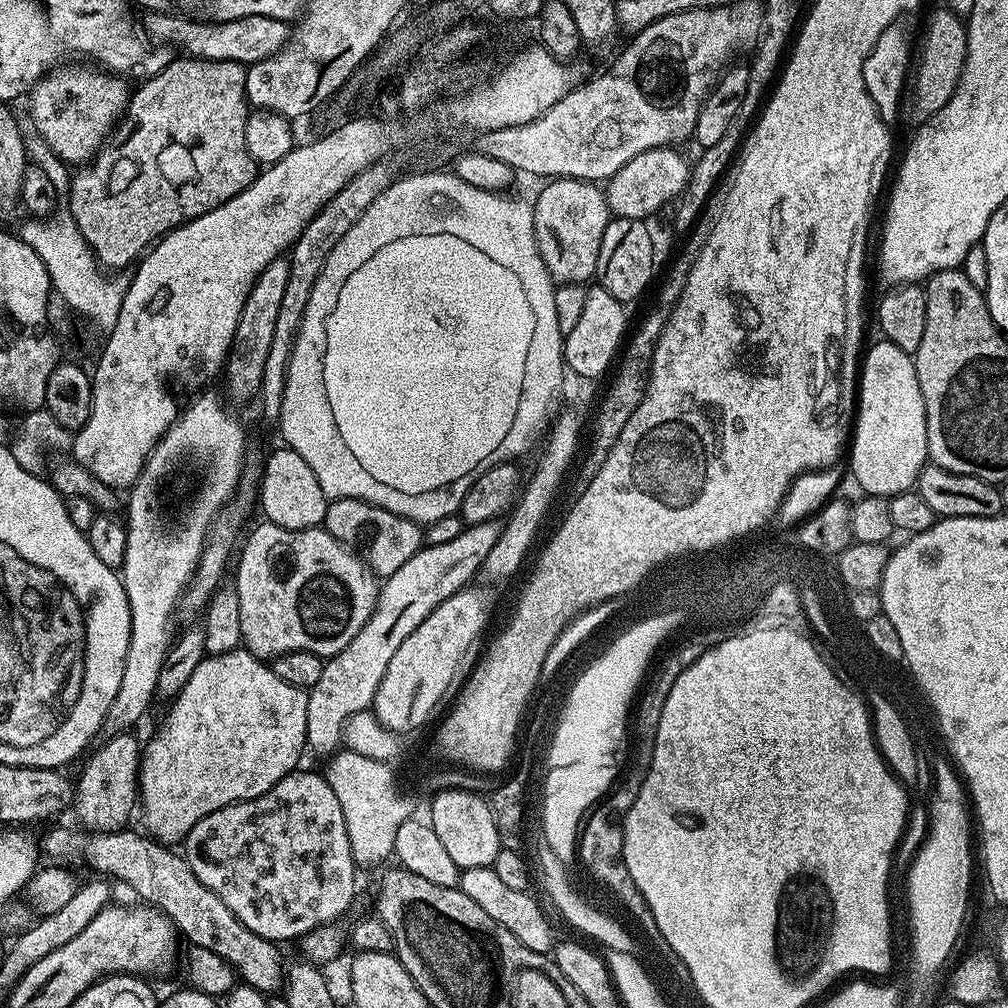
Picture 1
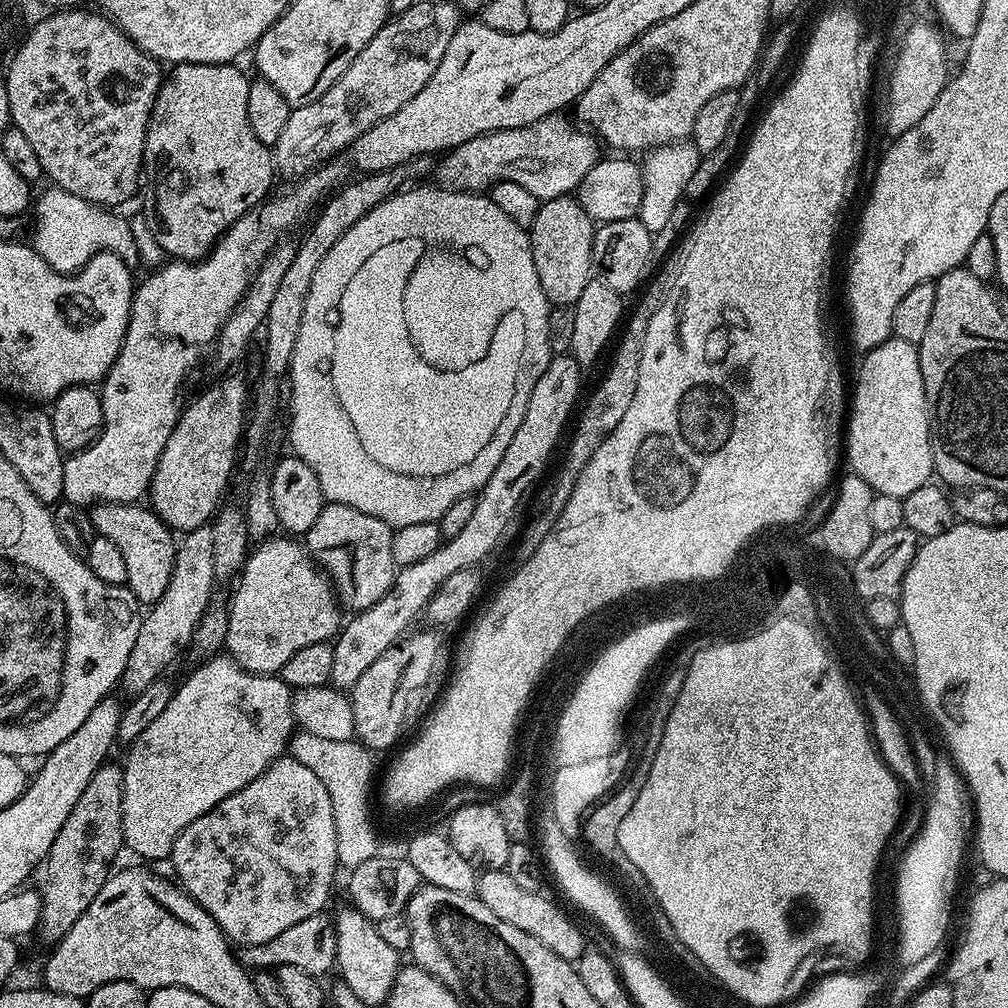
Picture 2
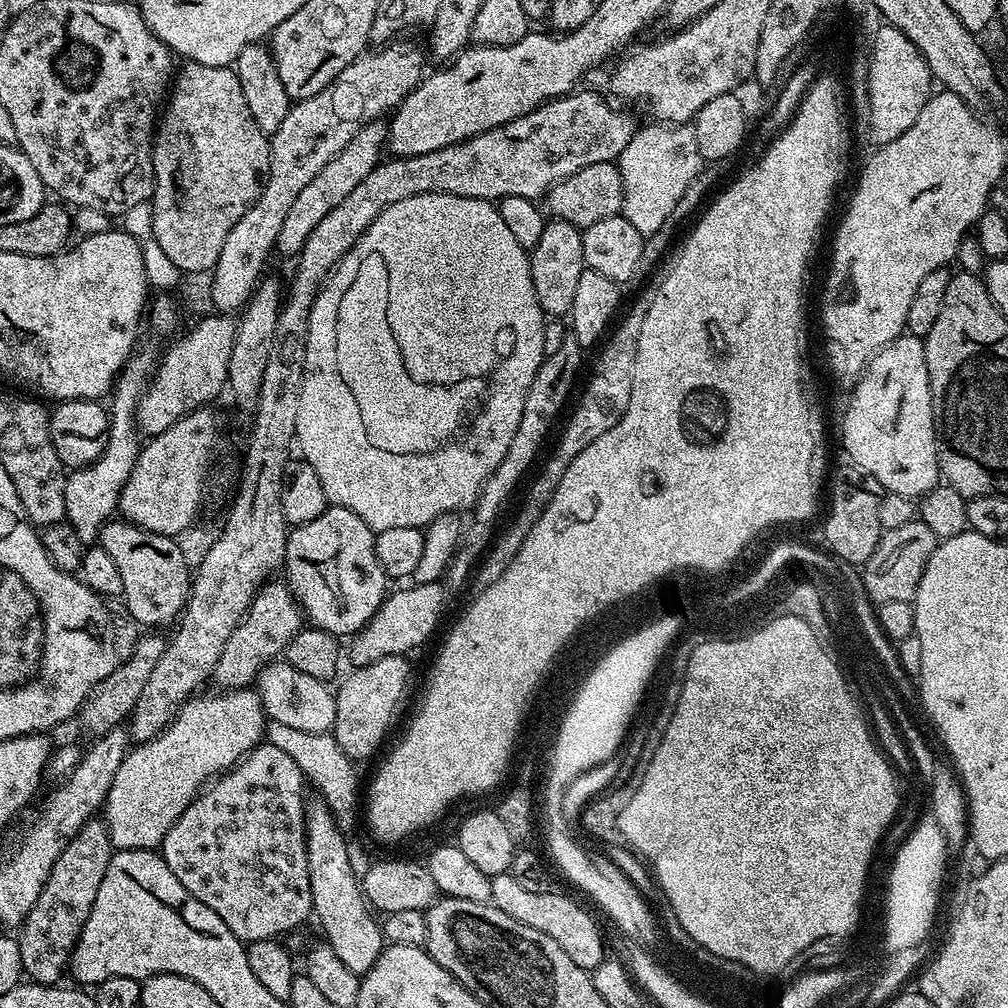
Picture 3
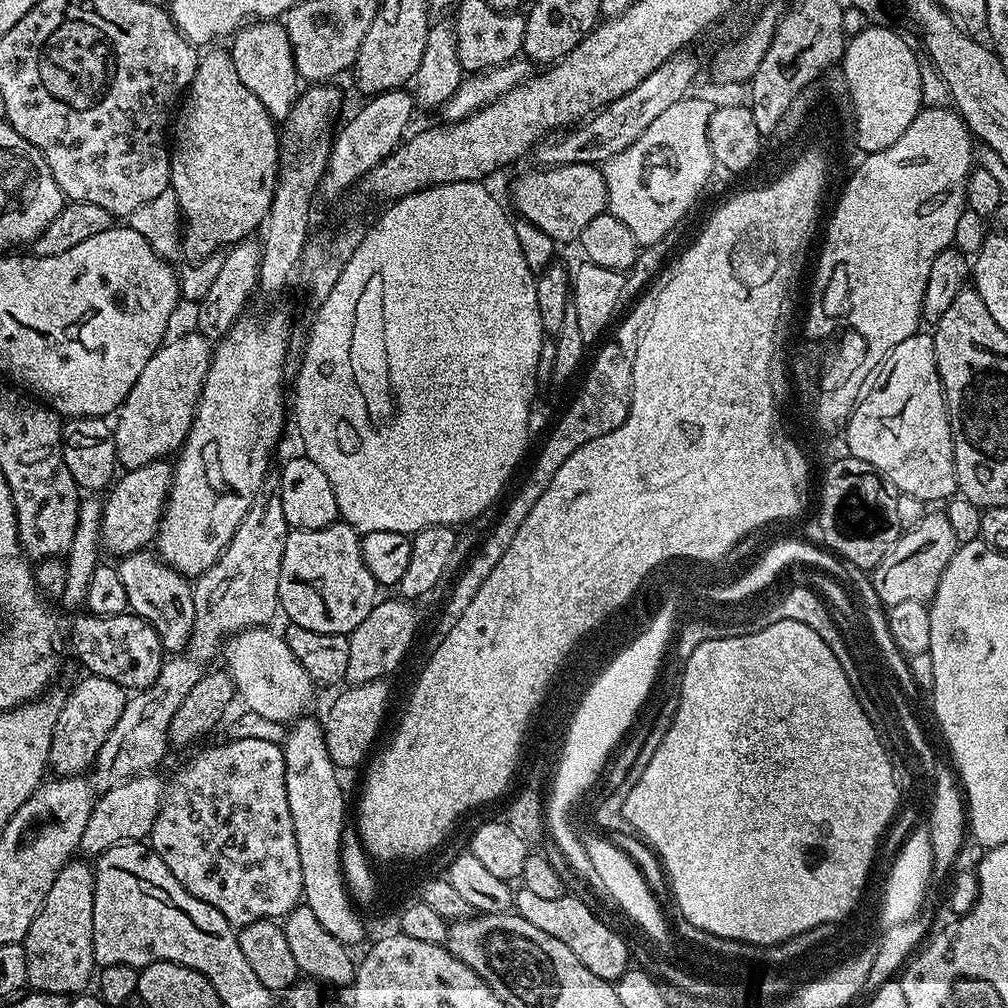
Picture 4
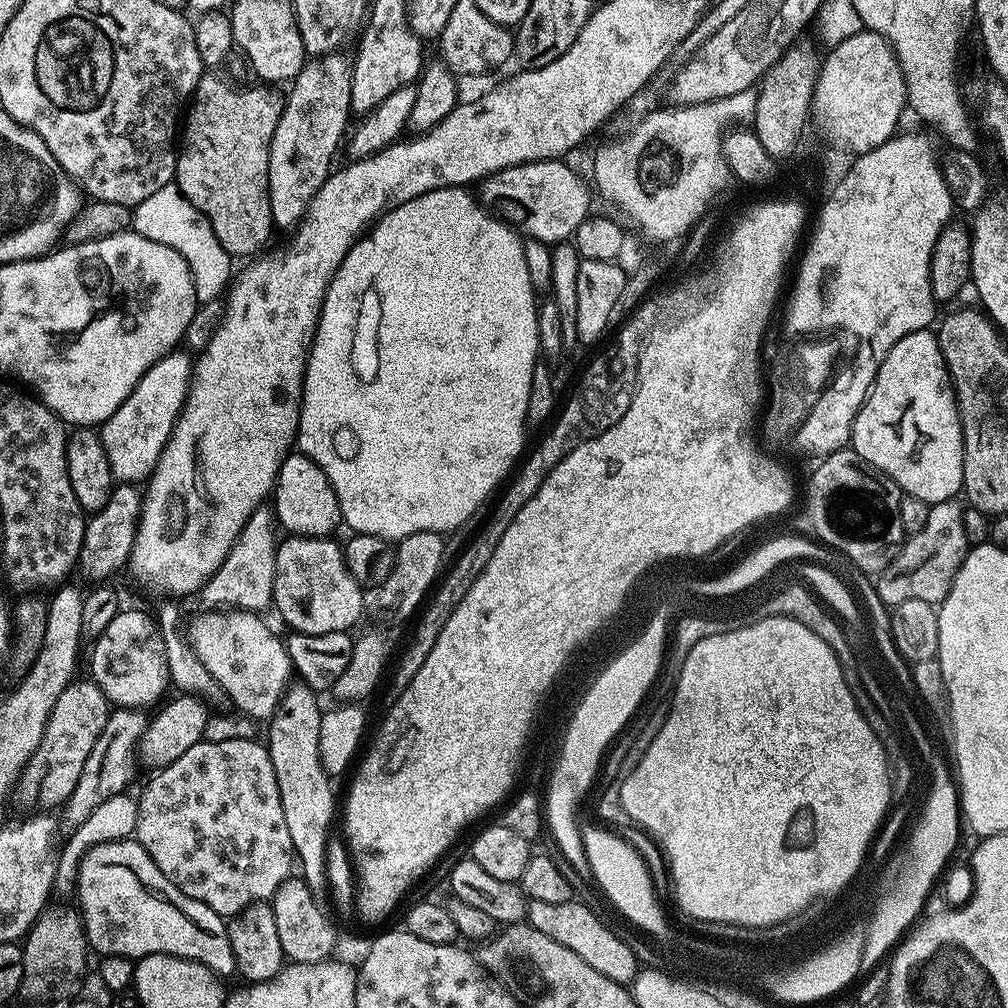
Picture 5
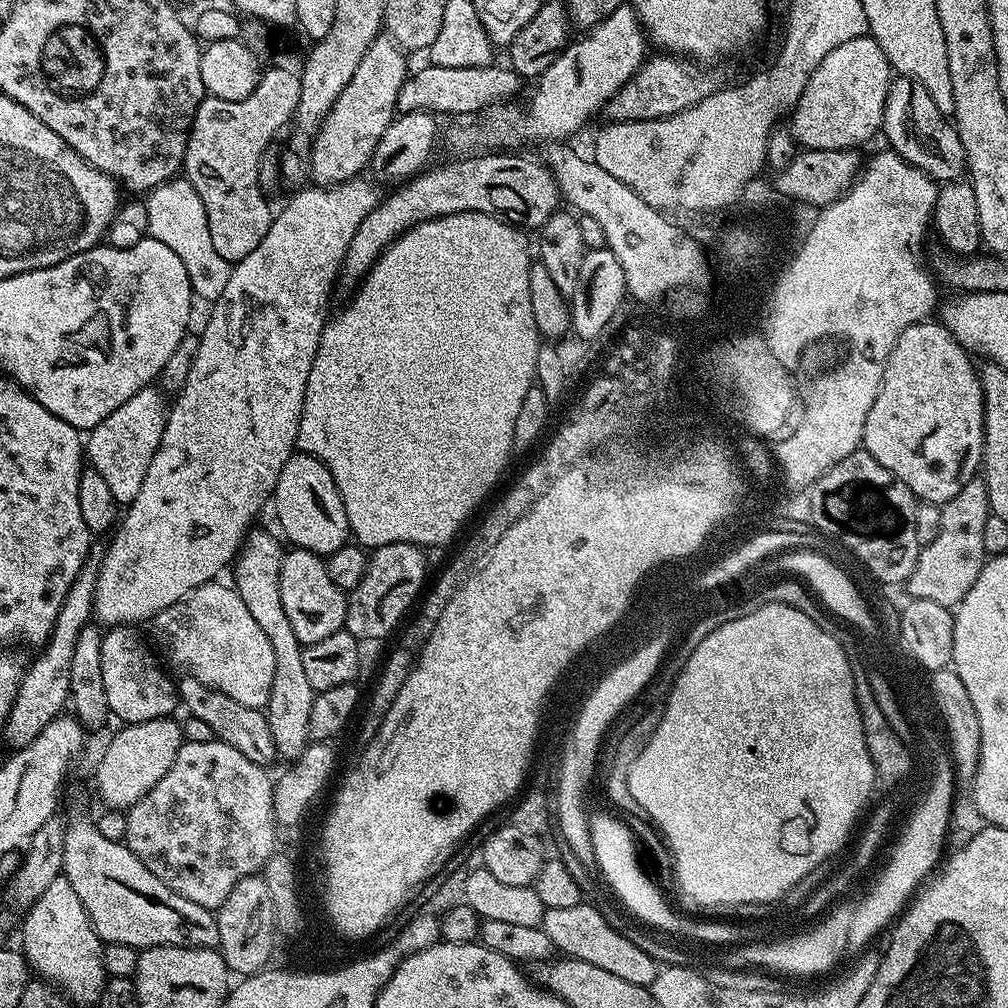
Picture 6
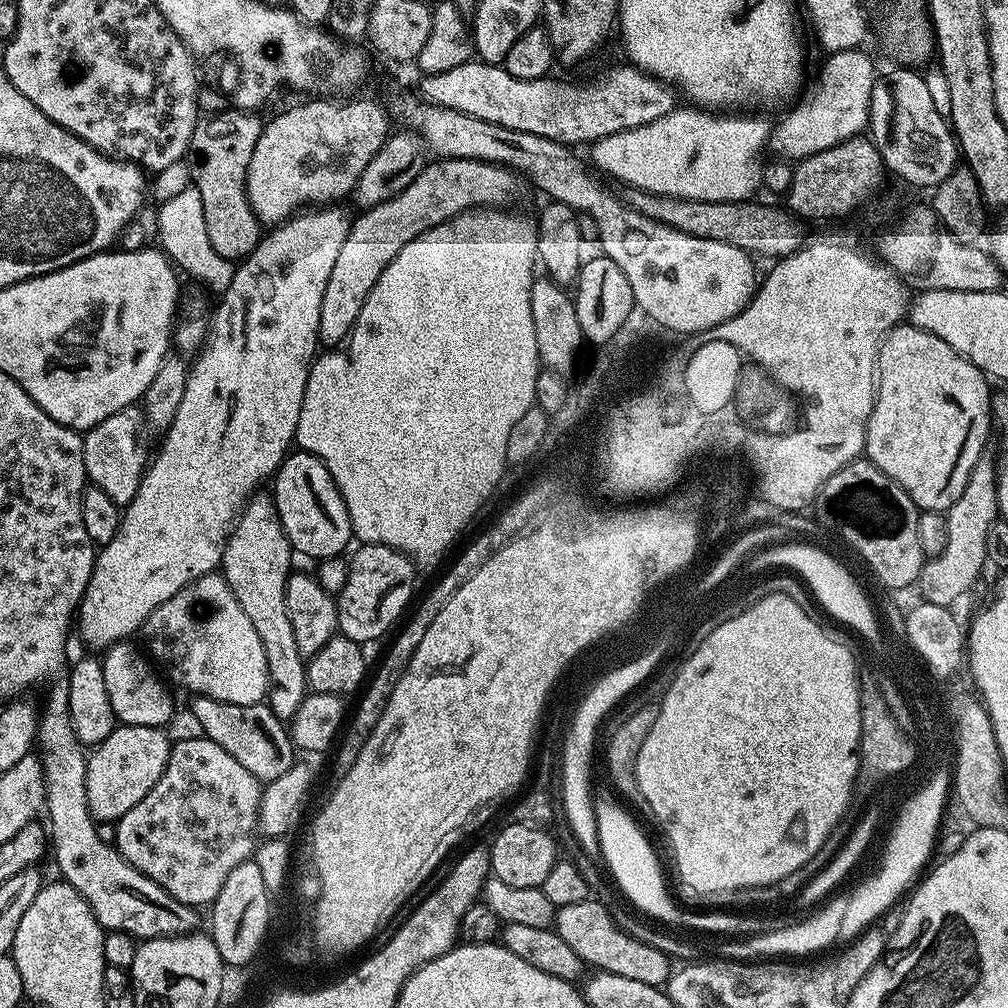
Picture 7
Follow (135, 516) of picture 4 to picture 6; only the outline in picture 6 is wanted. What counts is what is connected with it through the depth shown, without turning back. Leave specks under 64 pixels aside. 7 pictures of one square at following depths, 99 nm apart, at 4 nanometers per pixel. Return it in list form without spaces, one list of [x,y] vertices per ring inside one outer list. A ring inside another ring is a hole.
[[[89,555],[84,561],[82,570],[78,570],[78,578],[70,586],[66,594],[66,602],[62,602],[62,610],[58,610],[58,618],[48,636],[48,643],[43,645],[40,657],[32,660],[24,670],[24,677],[18,694],[12,703],[8,720],[2,725],[6,739],[16,748],[24,748],[55,716],[61,715],[69,703],[68,671],[70,658],[74,658],[74,646],[78,642],[78,634],[85,624],[93,619],[92,598],[96,594],[96,583],[100,573],[101,557]]]

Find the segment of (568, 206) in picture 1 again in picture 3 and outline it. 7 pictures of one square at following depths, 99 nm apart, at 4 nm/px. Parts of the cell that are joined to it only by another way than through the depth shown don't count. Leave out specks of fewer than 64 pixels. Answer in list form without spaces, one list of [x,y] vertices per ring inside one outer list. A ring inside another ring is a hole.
[[[552,218],[545,223],[542,238],[538,238],[538,246],[530,249],[530,278],[534,282],[538,306],[543,310],[545,317],[564,318],[572,311],[574,293],[578,291],[578,278],[582,278],[586,267],[582,250],[583,237],[583,231],[570,222]]]

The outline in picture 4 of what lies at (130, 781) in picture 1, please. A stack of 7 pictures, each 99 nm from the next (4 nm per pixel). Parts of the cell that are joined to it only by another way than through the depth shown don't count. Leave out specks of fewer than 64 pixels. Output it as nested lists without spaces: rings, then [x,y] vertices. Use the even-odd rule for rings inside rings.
[[[79,859],[69,860],[58,878],[54,878],[50,894],[46,894],[38,914],[34,914],[34,922],[30,922],[30,930],[26,930],[24,935],[27,987],[33,992],[72,998],[83,993],[88,983],[88,987],[93,983],[97,967],[92,941],[96,877],[93,865]]]

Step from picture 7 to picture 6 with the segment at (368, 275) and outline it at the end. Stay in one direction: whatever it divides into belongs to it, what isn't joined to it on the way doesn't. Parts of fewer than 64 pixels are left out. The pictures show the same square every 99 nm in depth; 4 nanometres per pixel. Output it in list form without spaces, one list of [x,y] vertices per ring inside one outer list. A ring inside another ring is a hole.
[[[496,150],[491,154],[474,154],[469,158],[456,158],[453,164],[444,164],[441,168],[432,168],[429,167],[427,170],[421,171],[419,174],[413,175],[411,179],[407,181],[408,184],[405,188],[400,188],[397,192],[392,193],[390,196],[385,195],[381,199],[380,204],[370,212],[366,214],[366,218],[362,218],[362,222],[358,226],[358,234],[354,234],[354,238],[350,242],[348,247],[348,253],[344,259],[343,271],[345,273],[349,272],[350,275],[359,277],[361,274],[367,273],[368,269],[375,264],[376,259],[383,254],[386,249],[392,244],[393,240],[396,237],[401,236],[404,232],[408,231],[409,228],[412,228],[416,224],[420,224],[423,220],[436,220],[439,216],[449,216],[450,214],[458,214],[459,212],[481,212],[487,216],[497,217],[521,230],[529,230],[528,228],[534,228],[534,230],[540,230],[543,225],[547,222],[548,219],[554,215],[562,204],[562,197],[560,194],[560,188],[556,184],[556,179],[552,176],[552,171],[548,169],[548,165],[541,162],[539,159],[531,160],[528,156],[516,156],[520,154],[513,154],[508,150]]]

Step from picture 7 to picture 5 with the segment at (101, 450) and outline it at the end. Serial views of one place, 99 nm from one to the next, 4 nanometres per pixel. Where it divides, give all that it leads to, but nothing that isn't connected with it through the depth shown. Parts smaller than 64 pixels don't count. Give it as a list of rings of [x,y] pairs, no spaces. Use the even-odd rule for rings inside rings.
[[[173,350],[164,356],[134,386],[134,390],[114,410],[114,414],[104,421],[99,429],[100,444],[104,447],[110,462],[113,481],[133,486],[147,481],[156,469],[158,458],[172,433],[172,427],[180,417],[184,397],[188,395],[188,381],[192,378],[193,361],[188,361],[187,351]]]

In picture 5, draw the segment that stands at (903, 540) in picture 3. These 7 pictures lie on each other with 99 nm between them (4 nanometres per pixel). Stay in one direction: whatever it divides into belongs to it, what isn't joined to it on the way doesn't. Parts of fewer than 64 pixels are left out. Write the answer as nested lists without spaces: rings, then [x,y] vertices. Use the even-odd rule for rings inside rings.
[[[951,499],[931,505],[926,526],[922,526],[918,534],[908,536],[892,565],[879,573],[874,587],[883,604],[895,606],[907,600],[921,600],[938,606],[946,598],[952,579],[959,572],[970,548],[968,531],[964,529],[965,509],[956,503],[955,499]]]

